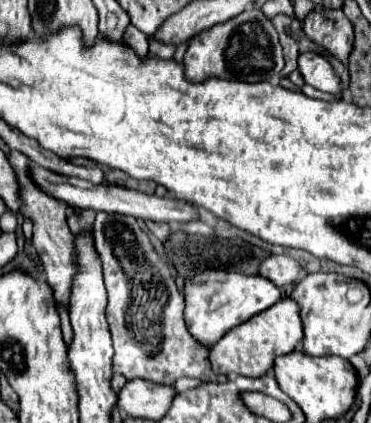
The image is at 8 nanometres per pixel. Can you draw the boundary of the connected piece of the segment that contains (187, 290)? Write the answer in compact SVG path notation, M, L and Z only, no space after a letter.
M190 272L190 278L184 282L184 298L186 310L184 320L188 332L204 346L216 344L228 330L250 320L262 310L270 308L280 300L280 290L262 276L246 276L240 272Z

